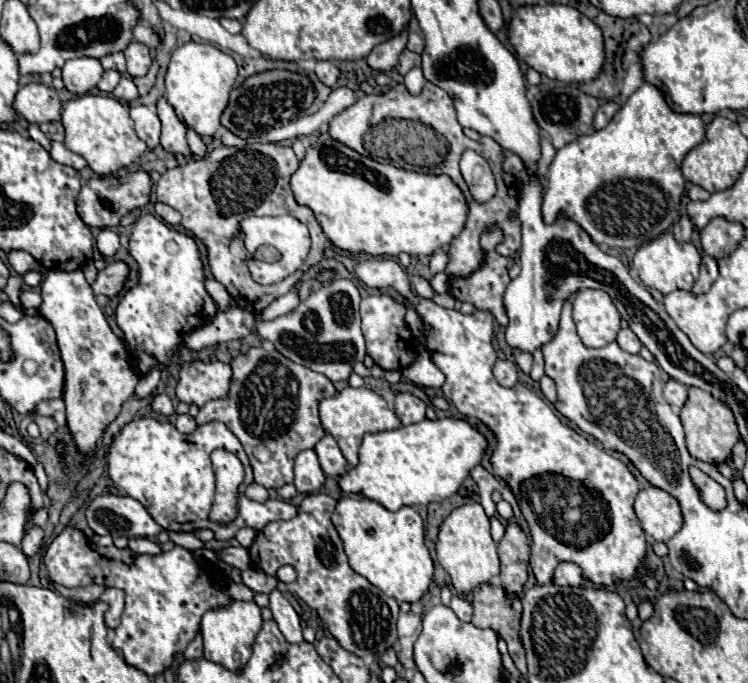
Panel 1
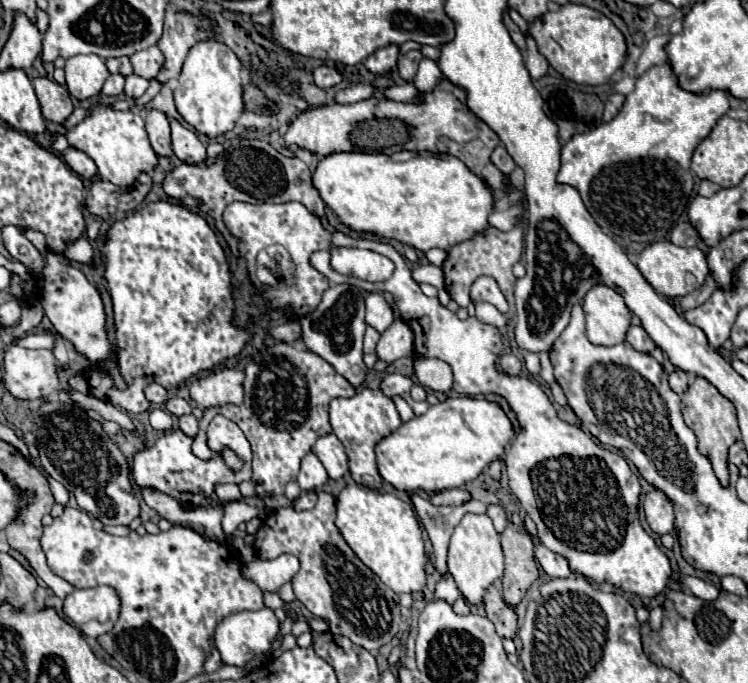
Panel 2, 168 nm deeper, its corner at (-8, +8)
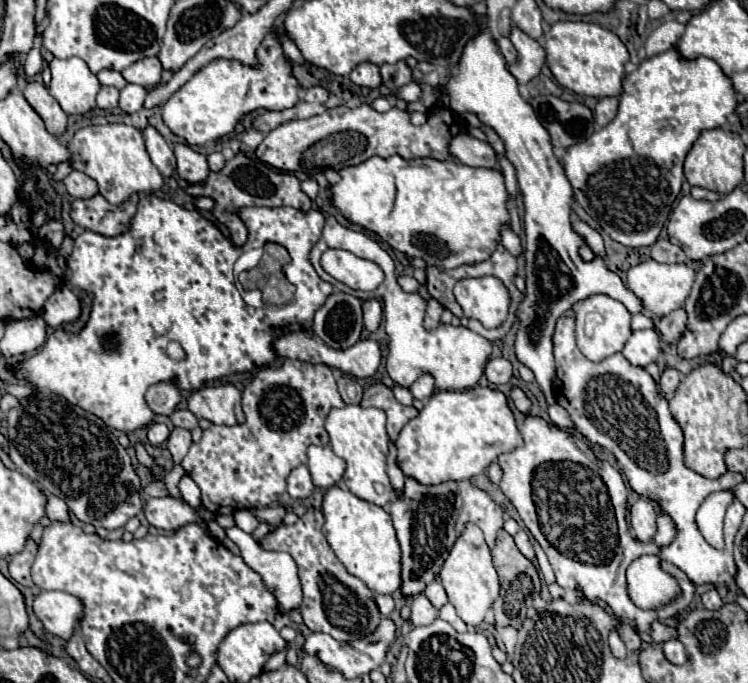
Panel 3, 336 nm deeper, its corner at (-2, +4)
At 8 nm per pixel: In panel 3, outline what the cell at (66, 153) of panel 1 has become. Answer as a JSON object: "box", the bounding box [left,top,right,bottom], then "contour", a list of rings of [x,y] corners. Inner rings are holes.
{"box":[64,171,98,199],"contour":[[[72,171],[66,179],[64,179],[66,191],[74,197],[74,199],[90,199],[98,193],[98,185],[94,179],[90,179],[88,175],[80,173],[80,171]]]}

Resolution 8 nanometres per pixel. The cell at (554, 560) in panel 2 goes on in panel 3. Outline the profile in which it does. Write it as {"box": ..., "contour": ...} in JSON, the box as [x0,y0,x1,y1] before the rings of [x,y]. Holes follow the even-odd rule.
{"box":[514,531,534,559],"contour":[[[518,531],[514,535],[514,541],[516,541],[516,547],[528,557],[528,559],[534,559],[534,549],[530,545],[530,539],[528,539],[528,533],[526,531]]]}

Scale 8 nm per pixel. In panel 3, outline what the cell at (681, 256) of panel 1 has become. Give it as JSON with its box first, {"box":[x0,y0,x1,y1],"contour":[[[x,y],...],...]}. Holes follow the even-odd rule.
{"box":[626,259,694,317],"contour":[[[654,259],[630,267],[626,273],[626,287],[642,301],[644,311],[652,313],[652,317],[664,317],[674,309],[684,307],[692,283],[694,283],[694,271],[688,265],[664,265],[664,263],[654,263]]]}

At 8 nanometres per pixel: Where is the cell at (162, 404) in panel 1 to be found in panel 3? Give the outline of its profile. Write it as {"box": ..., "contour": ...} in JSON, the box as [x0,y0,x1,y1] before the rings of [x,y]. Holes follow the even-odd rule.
{"box":[170,409,198,431],"contour":[[[176,409],[170,415],[170,421],[174,423],[174,427],[182,427],[182,429],[188,429],[188,431],[192,431],[194,427],[198,427],[198,419],[188,409],[184,409],[184,411]]]}

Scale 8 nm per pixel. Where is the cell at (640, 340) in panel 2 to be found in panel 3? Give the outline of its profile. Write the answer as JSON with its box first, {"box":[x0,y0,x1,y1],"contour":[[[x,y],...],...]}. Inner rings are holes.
{"box":[622,331,660,367],"contour":[[[634,331],[628,339],[628,343],[622,349],[622,355],[636,367],[646,367],[648,363],[656,361],[660,355],[660,339],[658,333],[648,331]]]}

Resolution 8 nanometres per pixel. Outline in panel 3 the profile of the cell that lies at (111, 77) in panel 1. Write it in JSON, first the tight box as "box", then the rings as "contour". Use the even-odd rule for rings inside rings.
{"box":[98,87,118,111],"contour":[[[102,87],[98,93],[98,107],[104,111],[118,107],[118,89],[116,87]]]}

